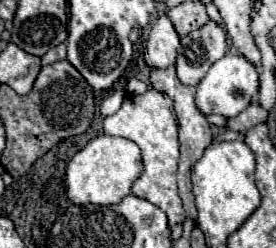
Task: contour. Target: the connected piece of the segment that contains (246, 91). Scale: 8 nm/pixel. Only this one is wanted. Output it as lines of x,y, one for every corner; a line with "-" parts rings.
226,53
222,59
218,59
210,67
206,77
198,83
196,105
204,115
220,113
224,117
234,117
252,103
252,97
258,93
258,85
260,85
258,69
246,57
242,57
238,53

